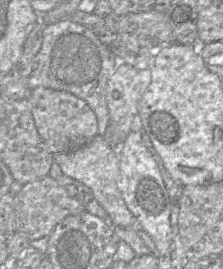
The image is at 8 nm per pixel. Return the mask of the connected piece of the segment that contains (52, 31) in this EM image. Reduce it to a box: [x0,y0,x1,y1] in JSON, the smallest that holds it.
[20,19,119,137]

